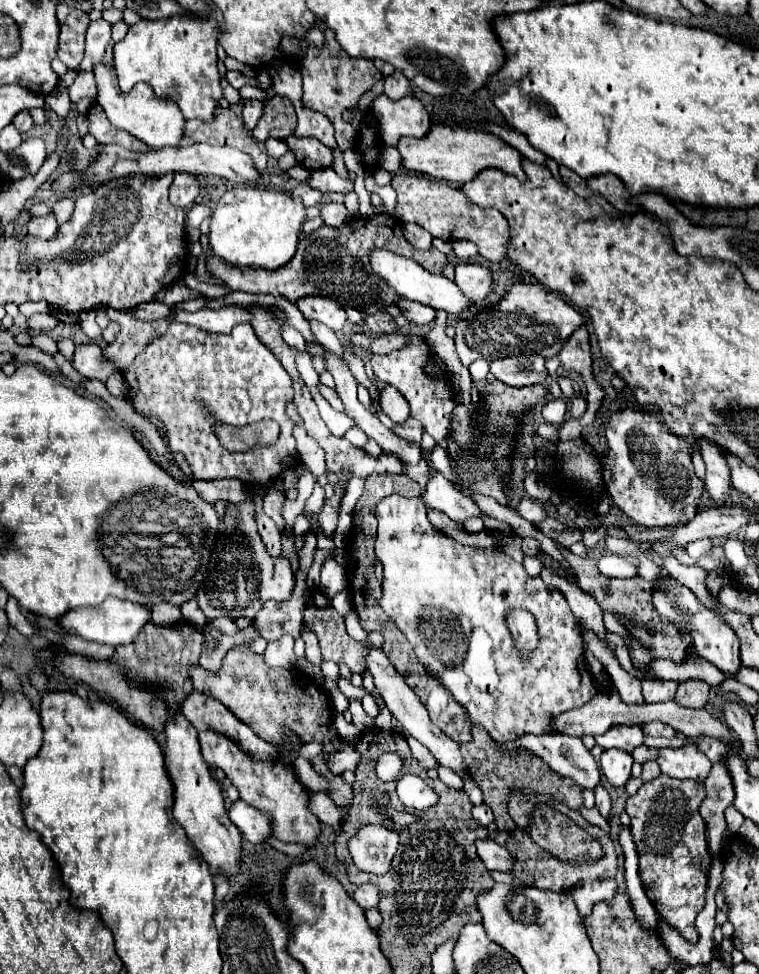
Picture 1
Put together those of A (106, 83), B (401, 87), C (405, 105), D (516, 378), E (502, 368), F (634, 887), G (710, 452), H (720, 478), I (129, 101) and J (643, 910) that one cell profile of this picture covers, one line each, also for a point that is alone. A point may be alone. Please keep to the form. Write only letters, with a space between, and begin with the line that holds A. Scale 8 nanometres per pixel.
A I
B
C
D E
F J
G H

